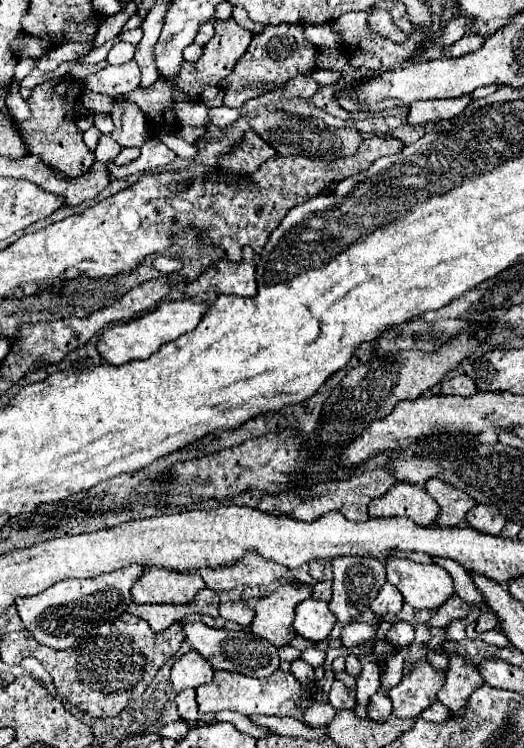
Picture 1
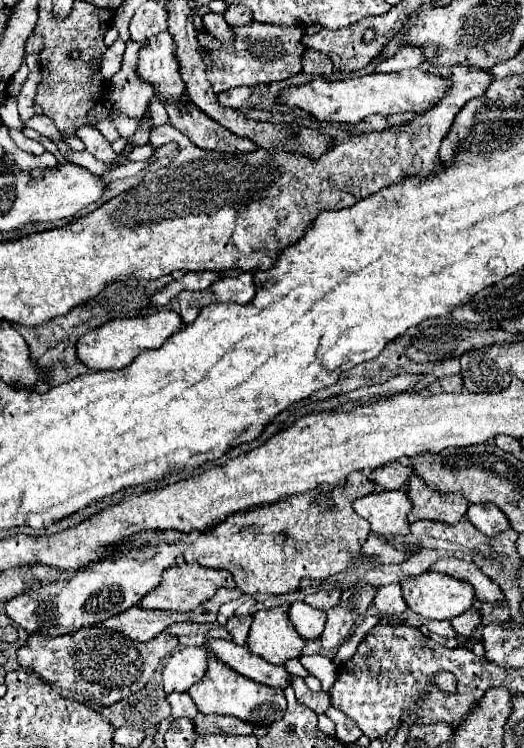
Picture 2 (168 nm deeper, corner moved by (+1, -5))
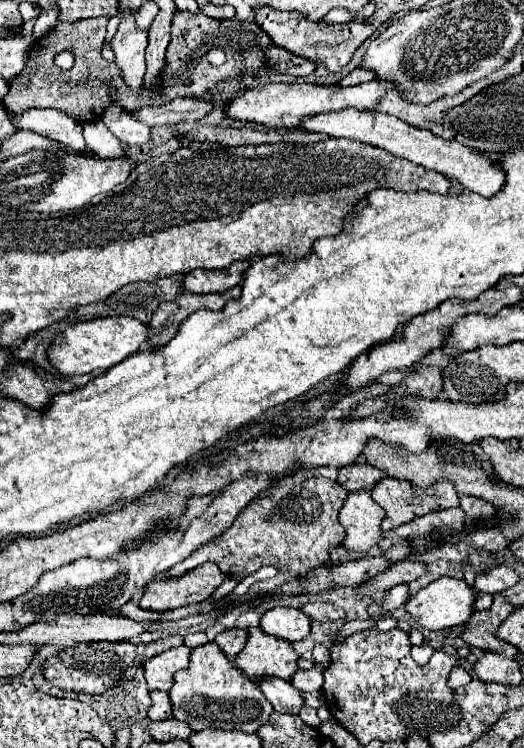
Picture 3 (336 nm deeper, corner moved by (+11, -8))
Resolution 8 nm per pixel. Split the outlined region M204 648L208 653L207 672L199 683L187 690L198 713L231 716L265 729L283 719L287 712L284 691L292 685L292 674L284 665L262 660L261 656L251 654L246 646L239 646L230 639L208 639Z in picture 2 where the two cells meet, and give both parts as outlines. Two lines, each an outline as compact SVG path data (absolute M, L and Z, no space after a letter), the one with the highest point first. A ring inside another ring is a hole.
M208 639L204 648L207 649L208 656L224 662L229 669L249 680L282 691L292 685L292 674L287 672L284 665L273 665L262 660L261 656L251 654L246 646L239 646L230 639Z
M208 656L207 672L204 673L203 678L199 683L193 684L187 690L187 694L193 699L200 714L231 716L265 729L283 719L287 712L284 691L249 680L235 670L229 669L224 662L220 662L213 656Z

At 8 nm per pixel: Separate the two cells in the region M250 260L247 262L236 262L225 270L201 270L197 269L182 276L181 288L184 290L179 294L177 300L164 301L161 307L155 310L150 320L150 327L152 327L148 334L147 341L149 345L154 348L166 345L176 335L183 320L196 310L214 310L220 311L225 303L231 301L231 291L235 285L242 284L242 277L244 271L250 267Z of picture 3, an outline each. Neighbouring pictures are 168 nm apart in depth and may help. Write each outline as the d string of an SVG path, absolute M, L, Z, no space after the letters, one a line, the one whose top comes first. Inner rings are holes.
M236 262L225 270L197 269L182 276L181 288L193 294L212 294L227 292L235 285L242 284L244 271L250 267L247 262Z
M231 291L212 294L193 294L183 292L177 300L164 301L155 310L150 320L152 327L147 341L154 348L166 345L176 335L183 320L196 310L220 311L225 303L231 301Z

